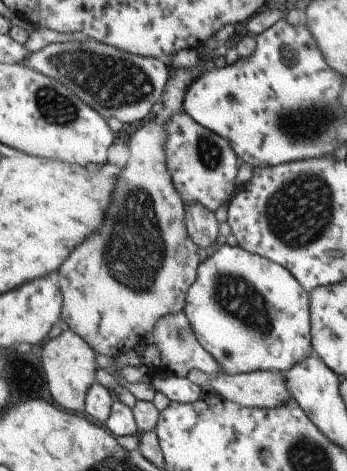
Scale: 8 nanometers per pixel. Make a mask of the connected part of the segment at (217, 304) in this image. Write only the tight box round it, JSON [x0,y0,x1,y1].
[182,245,314,374]

